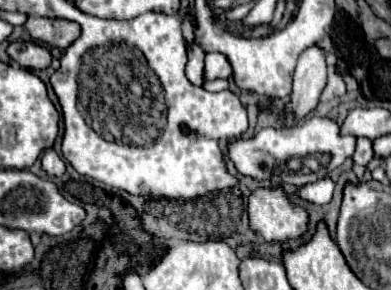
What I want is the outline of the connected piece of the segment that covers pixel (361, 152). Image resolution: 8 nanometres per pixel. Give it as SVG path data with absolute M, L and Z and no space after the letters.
M360 137L356 139L356 149L352 153L352 161L356 165L366 165L370 159L372 159L372 141L366 139L366 137Z

